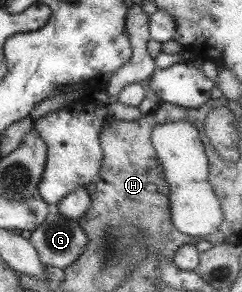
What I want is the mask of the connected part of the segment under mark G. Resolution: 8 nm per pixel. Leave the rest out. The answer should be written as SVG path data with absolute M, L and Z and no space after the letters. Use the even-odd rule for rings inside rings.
M49 205L47 208L47 217L45 220L31 231L29 244L37 251L39 260L44 266L55 266L55 268L67 268L83 252L87 237L78 226L78 222L65 219L59 215L55 205Z

